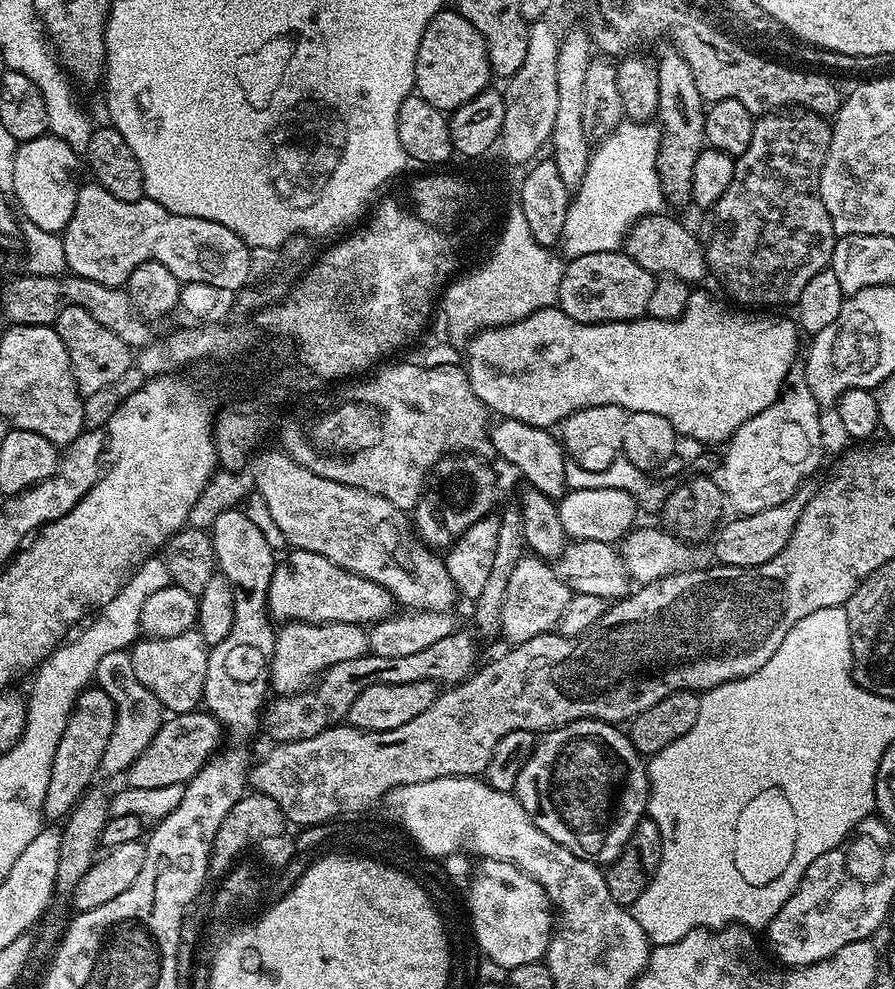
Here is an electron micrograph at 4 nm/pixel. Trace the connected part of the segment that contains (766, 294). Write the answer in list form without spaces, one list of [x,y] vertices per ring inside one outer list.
[[[781,110],[770,112],[766,116],[759,117],[754,126],[754,135],[750,138],[750,146],[746,146],[746,154],[735,157],[736,169],[734,178],[730,178],[730,186],[726,186],[726,194],[714,202],[712,208],[703,213],[704,236],[702,232],[702,243],[704,245],[704,261],[708,263],[708,272],[713,276],[734,299],[737,305],[752,306],[757,304],[760,310],[780,310],[783,304],[795,305],[806,287],[806,282],[814,278],[814,274],[821,272],[823,268],[829,267],[832,262],[832,251],[838,239],[834,226],[830,222],[830,214],[826,214],[826,206],[822,206],[822,194],[820,193],[820,171],[826,162],[826,154],[830,150],[830,138],[832,137],[832,125],[825,117],[817,116],[803,110]]]

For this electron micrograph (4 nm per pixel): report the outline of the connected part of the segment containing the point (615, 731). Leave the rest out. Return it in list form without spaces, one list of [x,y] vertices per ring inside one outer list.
[[[575,720],[557,728],[551,728],[549,732],[543,733],[537,739],[526,766],[522,766],[522,770],[518,774],[518,782],[514,789],[514,795],[522,806],[522,810],[526,810],[526,814],[530,814],[534,826],[538,826],[538,830],[542,830],[542,834],[546,834],[546,838],[554,838],[554,842],[558,842],[558,846],[566,846],[566,850],[570,850],[578,858],[588,860],[597,866],[607,866],[616,861],[618,854],[622,854],[630,834],[634,832],[638,822],[645,819],[648,811],[648,769],[645,761],[641,759],[635,746],[632,745],[631,739],[625,733],[623,736],[620,731],[621,729],[617,725],[608,724],[605,720]]]

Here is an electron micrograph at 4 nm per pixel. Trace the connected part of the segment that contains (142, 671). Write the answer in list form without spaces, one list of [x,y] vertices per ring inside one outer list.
[[[183,632],[174,638],[140,638],[132,645],[130,651],[138,682],[146,686],[146,690],[150,690],[154,698],[158,698],[164,710],[179,714],[194,712],[201,707],[210,645],[202,639],[199,632]]]

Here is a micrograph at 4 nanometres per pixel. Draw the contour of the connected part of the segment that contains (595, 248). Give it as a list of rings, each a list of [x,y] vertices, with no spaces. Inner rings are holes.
[[[622,122],[602,141],[595,145],[586,174],[574,190],[566,214],[566,226],[562,226],[559,247],[564,248],[565,257],[582,254],[614,252],[623,245],[628,229],[644,216],[655,216],[666,208],[666,197],[660,185],[660,175],[656,169],[660,137],[662,133],[652,122]]]

